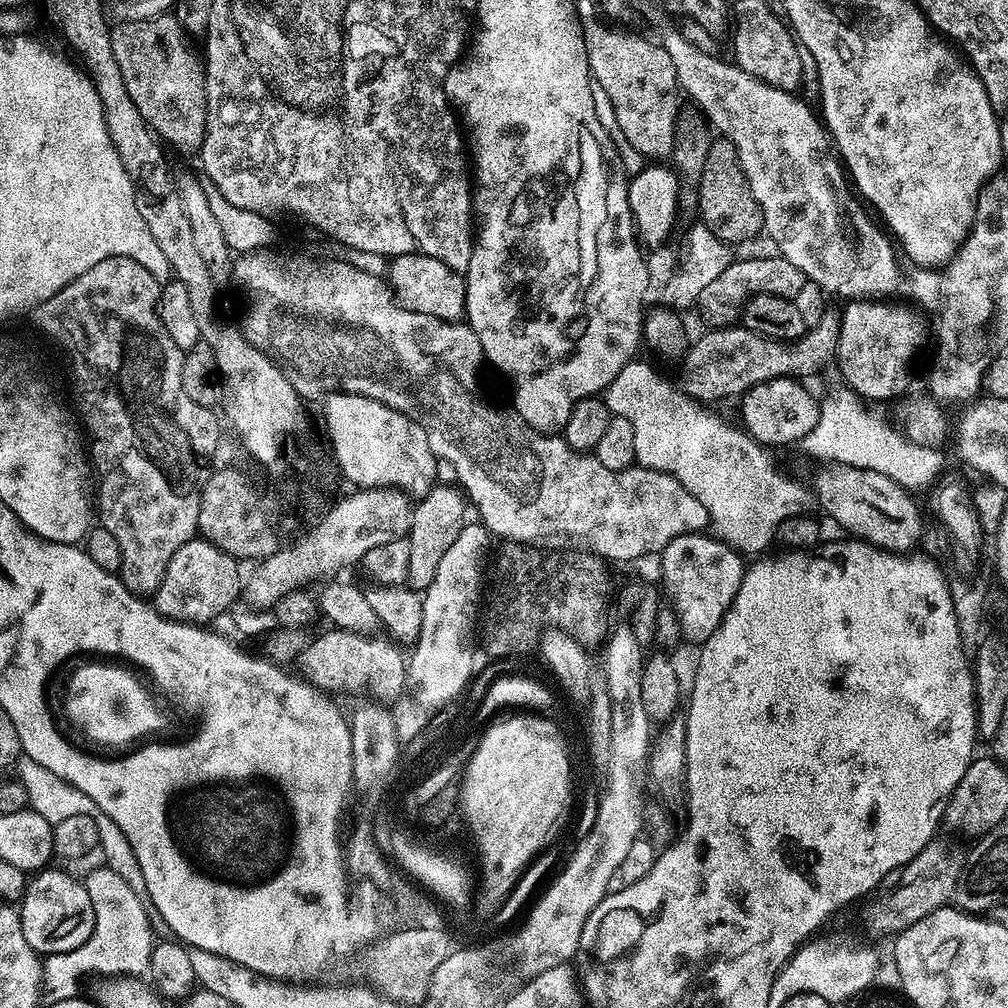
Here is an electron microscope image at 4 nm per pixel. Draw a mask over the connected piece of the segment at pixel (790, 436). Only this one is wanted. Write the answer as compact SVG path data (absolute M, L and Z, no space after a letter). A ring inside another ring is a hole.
M793 377L770 379L756 384L745 393L742 404L742 418L759 445L790 444L802 442L818 426L821 413L820 400L814 396L801 381Z

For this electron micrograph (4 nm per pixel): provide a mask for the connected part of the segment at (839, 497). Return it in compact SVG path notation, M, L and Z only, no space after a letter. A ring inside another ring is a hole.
M849 464L823 465L825 468L810 480L815 499L842 527L849 537L865 540L888 552L908 554L920 540L920 512L911 500L909 489L874 470L855 468Z

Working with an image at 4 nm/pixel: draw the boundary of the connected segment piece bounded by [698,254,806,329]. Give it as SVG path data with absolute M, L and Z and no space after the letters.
M771 254L772 256L752 256L749 260L733 259L726 270L718 275L710 286L702 290L698 308L704 311L704 320L708 326L715 328L731 328L743 317L744 307L751 296L760 292L795 298L798 290L806 283L806 277L794 262L790 262L784 256Z

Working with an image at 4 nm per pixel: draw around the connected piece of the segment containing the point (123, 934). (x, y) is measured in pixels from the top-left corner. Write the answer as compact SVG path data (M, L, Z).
M99 866L82 883L90 894L90 902L94 906L94 930L90 938L82 946L69 952L47 957L42 964L42 984L52 1000L65 1000L77 995L76 987L83 976L104 976L103 978L136 978L147 969L154 939L152 940L152 924L148 914L140 902L141 895L130 886L126 886L126 878L114 874L107 866Z

